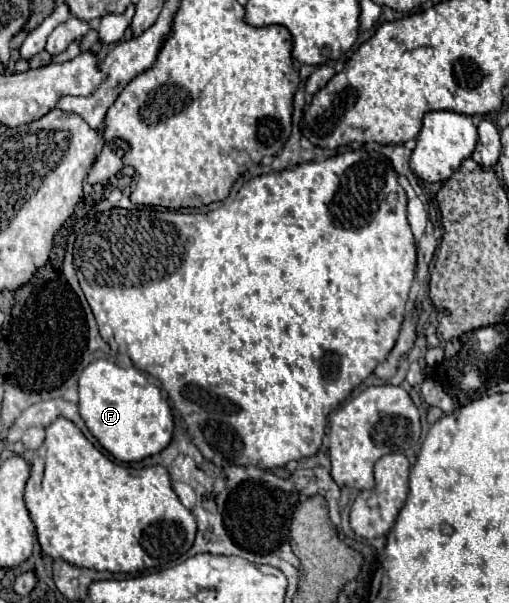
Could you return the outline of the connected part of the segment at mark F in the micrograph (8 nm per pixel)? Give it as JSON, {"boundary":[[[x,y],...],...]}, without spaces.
{"boundary":[[[105,358],[91,362],[79,378],[79,412],[99,444],[121,462],[159,454],[173,438],[171,408],[157,384],[137,368],[121,368]]]}

